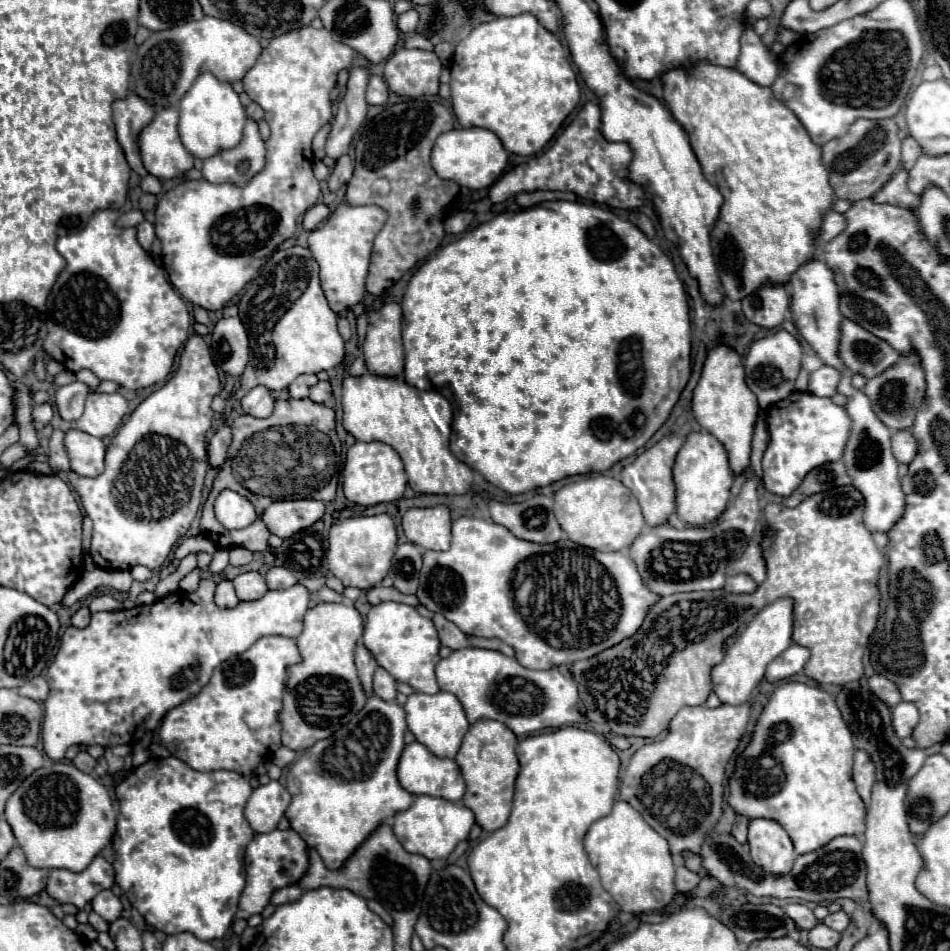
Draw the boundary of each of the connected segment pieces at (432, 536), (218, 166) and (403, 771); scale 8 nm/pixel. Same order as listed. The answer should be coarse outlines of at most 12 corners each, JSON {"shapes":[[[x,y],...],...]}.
{"shapes":[[[443,505],[409,509],[405,537],[427,549],[447,551],[451,517]],[[247,119],[243,141],[203,161],[209,183],[247,185],[265,167],[265,143]],[[409,743],[397,765],[413,795],[461,801],[465,781],[453,759]]]}

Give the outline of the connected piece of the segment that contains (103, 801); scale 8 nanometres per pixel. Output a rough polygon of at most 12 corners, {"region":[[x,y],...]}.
{"region":[[47,763],[5,819],[31,867],[83,871],[111,843],[109,791]]}

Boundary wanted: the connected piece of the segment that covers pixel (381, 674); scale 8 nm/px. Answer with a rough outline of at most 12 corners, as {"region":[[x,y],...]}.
{"region":[[377,667],[373,691],[383,701],[395,701],[397,681]]}

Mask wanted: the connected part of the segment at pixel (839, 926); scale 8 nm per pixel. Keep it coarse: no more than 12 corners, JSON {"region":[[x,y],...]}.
{"region":[[843,911],[829,913],[823,923],[835,931],[845,931],[849,917]]}

